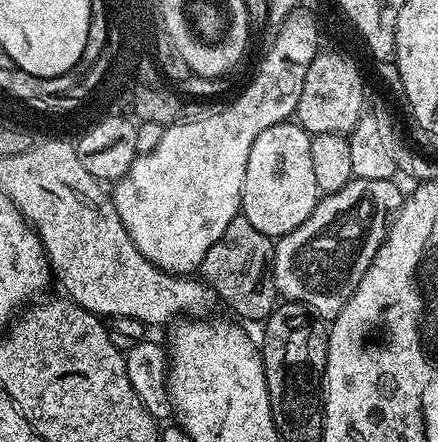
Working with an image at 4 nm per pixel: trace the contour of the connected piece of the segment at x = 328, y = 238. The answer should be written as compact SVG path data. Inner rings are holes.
M354 178L343 189L318 198L315 209L299 229L280 236L273 248L273 280L278 296L291 303L310 307L319 318L336 319L355 293L363 273L375 261L389 224L401 210L403 191L392 178L363 180Z

